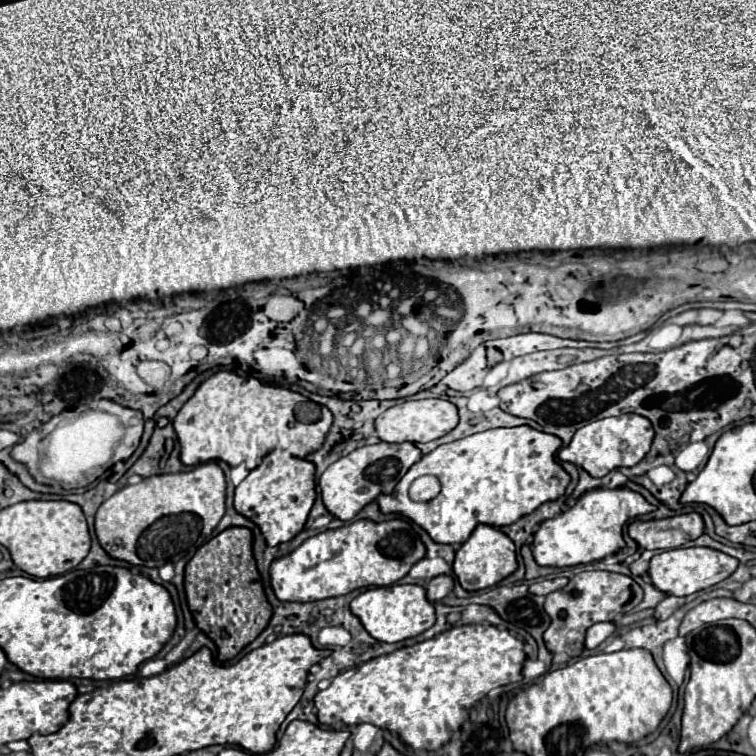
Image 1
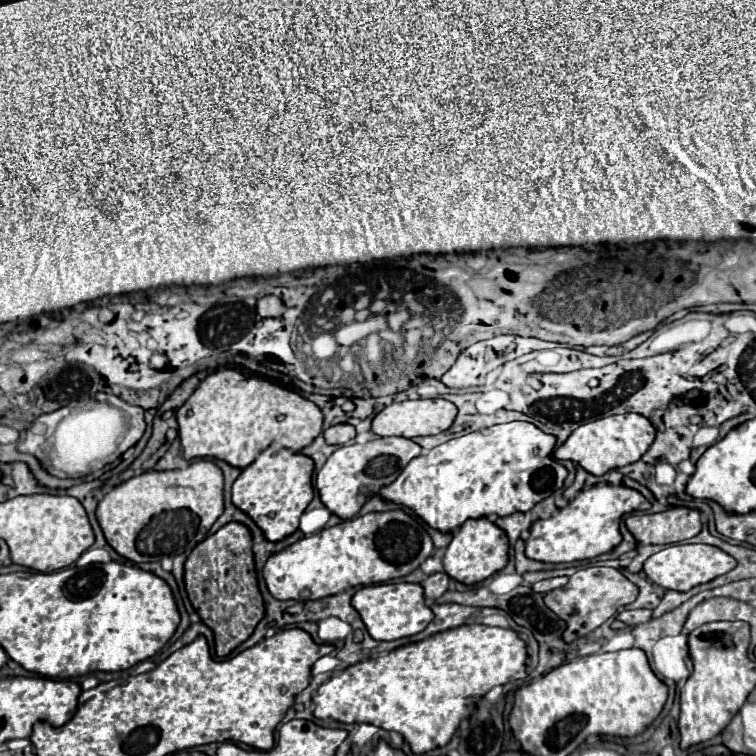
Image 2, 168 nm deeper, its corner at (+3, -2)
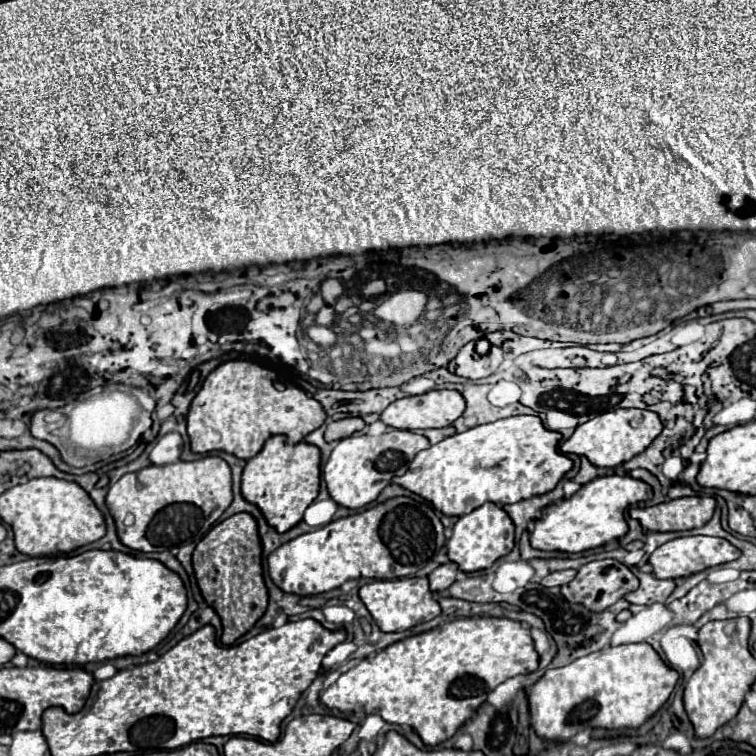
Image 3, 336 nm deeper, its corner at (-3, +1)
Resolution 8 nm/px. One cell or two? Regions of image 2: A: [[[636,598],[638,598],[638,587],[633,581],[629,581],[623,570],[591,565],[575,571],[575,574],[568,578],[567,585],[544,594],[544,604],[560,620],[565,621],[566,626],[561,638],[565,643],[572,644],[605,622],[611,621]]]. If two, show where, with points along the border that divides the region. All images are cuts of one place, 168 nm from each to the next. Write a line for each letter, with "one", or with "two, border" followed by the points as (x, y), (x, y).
A: one

